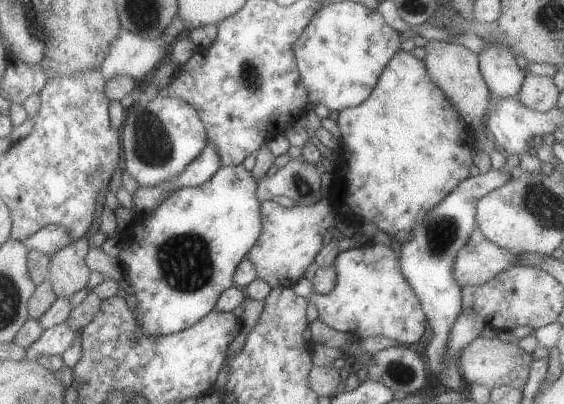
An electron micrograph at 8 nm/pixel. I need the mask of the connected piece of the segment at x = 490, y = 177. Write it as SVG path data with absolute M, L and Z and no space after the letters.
M496 170L469 176L460 181L435 207L432 207L421 222L417 222L409 233L410 239L400 244L399 265L402 276L411 286L420 301L426 322L431 329L431 340L425 348L425 359L429 369L430 387L438 387L437 375L444 368L444 356L450 327L462 311L461 290L452 276L452 263L457 251L467 243L475 229L476 203L486 193L509 181L512 173Z

